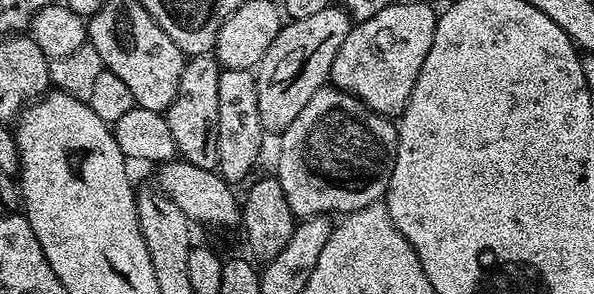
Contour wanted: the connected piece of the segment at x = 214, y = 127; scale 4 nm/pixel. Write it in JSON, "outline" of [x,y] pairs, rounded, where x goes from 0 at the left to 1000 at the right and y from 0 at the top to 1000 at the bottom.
{"outline":[[[325,184],[306,231],[300,327],[279,378],[285,442],[305,541],[333,571],[364,578],[367,558],[367,272],[372,221],[357,184]]]}

